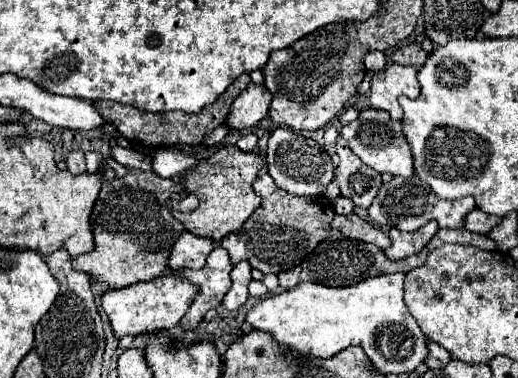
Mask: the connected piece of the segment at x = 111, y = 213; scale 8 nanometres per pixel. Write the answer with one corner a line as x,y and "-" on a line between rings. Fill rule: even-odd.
129,168
123,178
103,180
99,198
91,212
95,248
89,254
77,256
73,260
73,268
105,282
113,290
127,288
137,282
149,282
165,274
171,246
185,230
169,210
173,208
175,194
181,194
183,200
195,200
195,196
185,194
171,178
161,178
155,172

